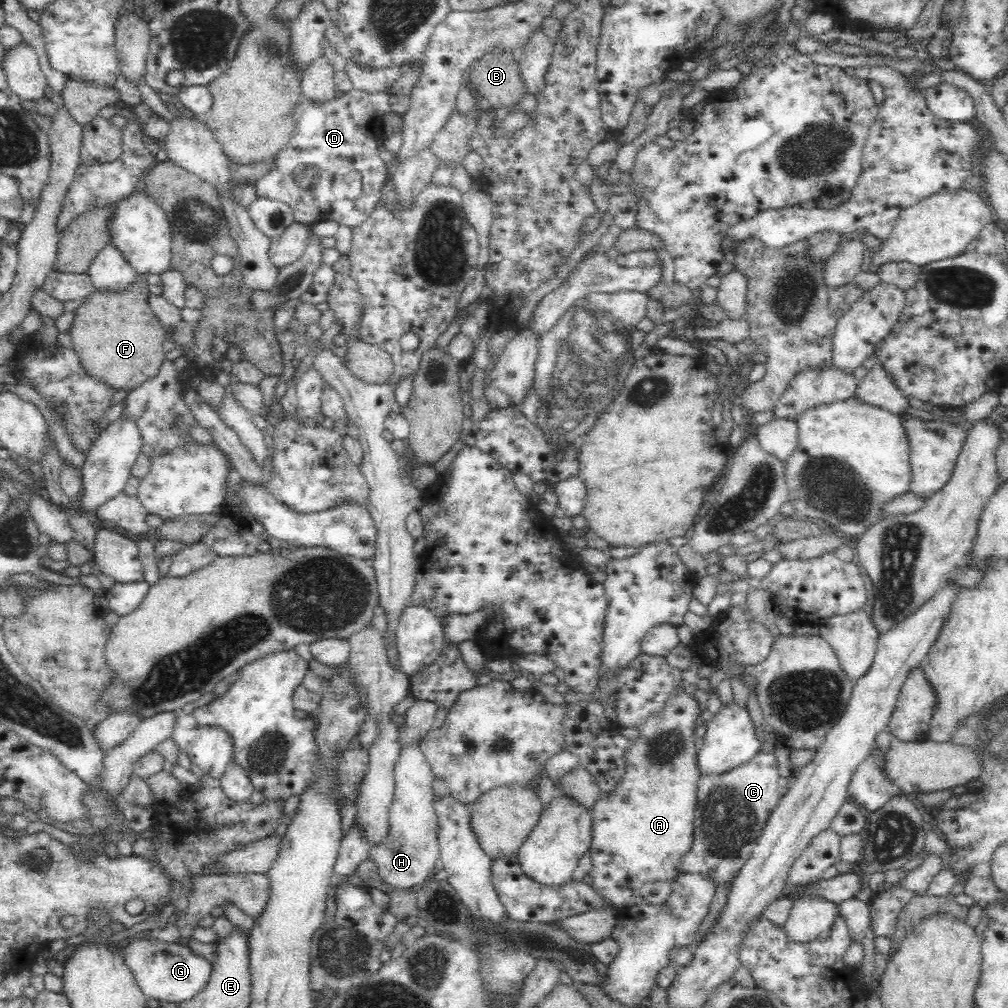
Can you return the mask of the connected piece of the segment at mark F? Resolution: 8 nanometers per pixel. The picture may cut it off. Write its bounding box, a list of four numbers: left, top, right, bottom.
[69,275,167,390]

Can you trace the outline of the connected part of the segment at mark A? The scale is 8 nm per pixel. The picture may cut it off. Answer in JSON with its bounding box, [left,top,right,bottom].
[588,685,705,909]

